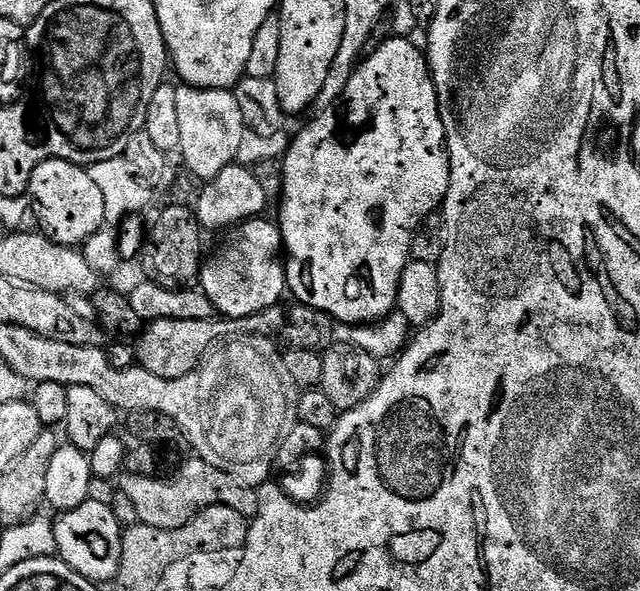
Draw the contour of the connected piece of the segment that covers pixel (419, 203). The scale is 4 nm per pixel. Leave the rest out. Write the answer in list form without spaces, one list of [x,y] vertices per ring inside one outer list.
[[[393,37],[371,50],[355,68],[337,104],[321,108],[317,112],[319,115],[298,136],[295,134],[291,138],[290,147],[282,159],[284,169],[284,189],[280,200],[282,212],[276,216],[276,223],[281,228],[285,247],[286,285],[289,294],[294,294],[298,298],[295,300],[301,306],[320,309],[331,315],[339,324],[373,325],[385,319],[397,308],[400,279],[406,264],[411,262],[410,246],[414,235],[420,224],[441,208],[448,193],[450,154],[446,152],[446,134],[438,112],[438,94],[434,88],[434,78],[430,76],[430,65],[425,54],[420,47],[410,42],[414,41],[406,37]]]

